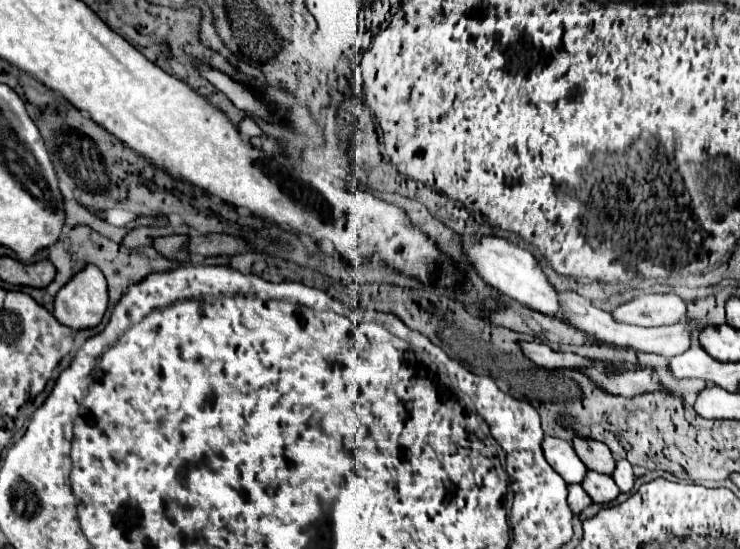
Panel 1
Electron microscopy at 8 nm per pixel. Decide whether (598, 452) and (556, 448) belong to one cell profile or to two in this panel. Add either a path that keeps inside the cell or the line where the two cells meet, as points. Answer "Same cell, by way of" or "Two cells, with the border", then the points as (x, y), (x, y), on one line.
Two cells, with the border (572, 442), (574, 449), (578, 454), (578, 457), (580, 457), (580, 461), (582, 461), (582, 463), (584, 463), (584, 465), (589, 470)

